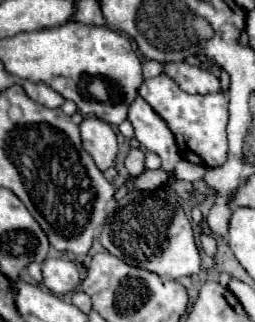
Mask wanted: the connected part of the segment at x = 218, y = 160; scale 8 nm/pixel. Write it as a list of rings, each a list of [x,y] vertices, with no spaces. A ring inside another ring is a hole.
[[[159,74],[155,78],[143,80],[139,94],[143,100],[167,122],[175,134],[181,156],[193,164],[207,168],[221,166],[227,160],[227,120],[229,120],[229,98],[223,92],[213,94],[187,94],[169,76]]]

